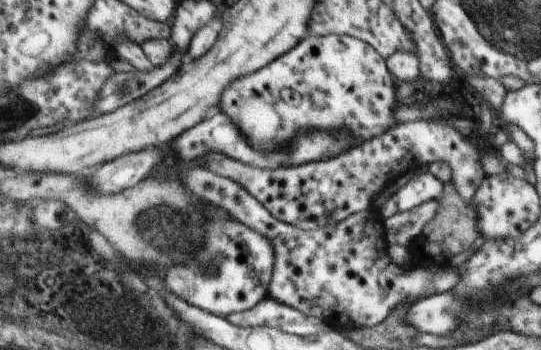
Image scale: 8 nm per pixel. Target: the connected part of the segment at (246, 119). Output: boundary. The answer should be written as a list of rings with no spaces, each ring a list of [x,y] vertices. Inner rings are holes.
[[[326,34],[307,36],[271,63],[248,75],[233,79],[221,96],[219,110],[223,112],[243,134],[242,138],[253,149],[277,152],[287,146],[293,136],[309,136],[310,131],[342,131],[354,139],[355,146],[369,139],[376,139],[396,126],[395,88],[391,73],[387,70],[383,57],[370,44],[349,35]],[[281,88],[289,88],[301,96],[297,106],[289,106],[279,97]]]

